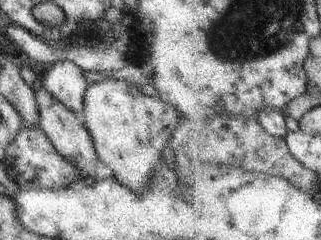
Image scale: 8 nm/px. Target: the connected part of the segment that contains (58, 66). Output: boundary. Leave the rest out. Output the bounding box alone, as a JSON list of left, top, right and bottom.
[43,61,88,114]

